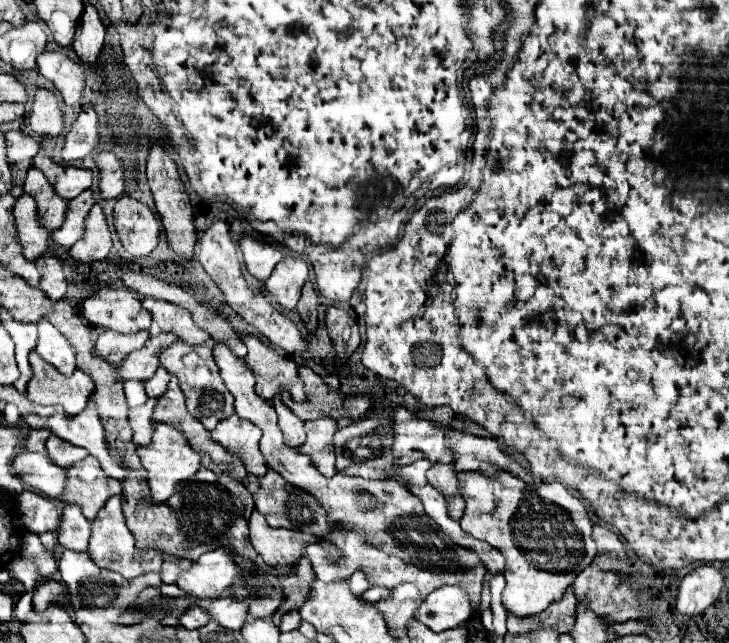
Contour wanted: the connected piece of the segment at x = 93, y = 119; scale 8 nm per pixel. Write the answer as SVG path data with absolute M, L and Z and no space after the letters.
M93 110L81 112L71 124L71 130L65 134L65 146L61 158L65 164L85 158L99 144L99 122Z

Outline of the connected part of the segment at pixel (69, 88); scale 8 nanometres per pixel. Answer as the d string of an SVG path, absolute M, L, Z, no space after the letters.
M47 50L37 60L39 60L39 72L53 82L63 102L67 106L77 104L85 86L81 64L69 60L63 52L47 52Z

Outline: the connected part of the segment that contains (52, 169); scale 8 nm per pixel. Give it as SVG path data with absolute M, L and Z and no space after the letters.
M39 152L31 164L33 168L39 168L47 176L49 184L65 200L73 200L75 196L79 196L83 190L91 186L91 180L93 180L91 170L53 164L51 160L47 160L47 156L43 156L43 152Z

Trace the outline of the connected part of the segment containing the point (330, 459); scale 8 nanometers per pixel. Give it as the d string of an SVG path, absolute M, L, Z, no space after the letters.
M317 418L311 422L305 422L307 440L299 448L299 452L311 456L311 462L315 462L315 468L327 478L335 474L335 448L333 448L333 434L337 426L333 418Z

